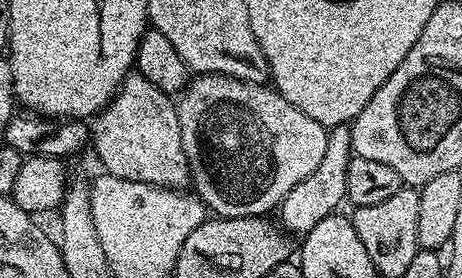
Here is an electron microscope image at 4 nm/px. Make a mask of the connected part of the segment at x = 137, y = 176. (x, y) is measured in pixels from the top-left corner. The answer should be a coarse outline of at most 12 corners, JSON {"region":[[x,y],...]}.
{"region":[[126,75],[92,116],[108,174],[190,186],[174,100]]}

